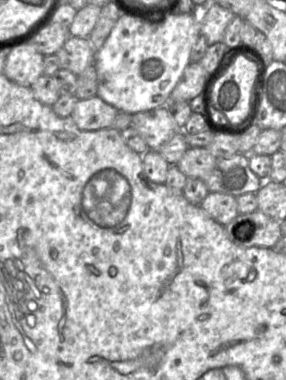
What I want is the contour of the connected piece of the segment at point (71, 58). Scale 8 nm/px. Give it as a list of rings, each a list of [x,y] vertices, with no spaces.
[[[69,36],[56,54],[60,60],[60,68],[78,75],[94,64],[95,51],[88,37]]]

